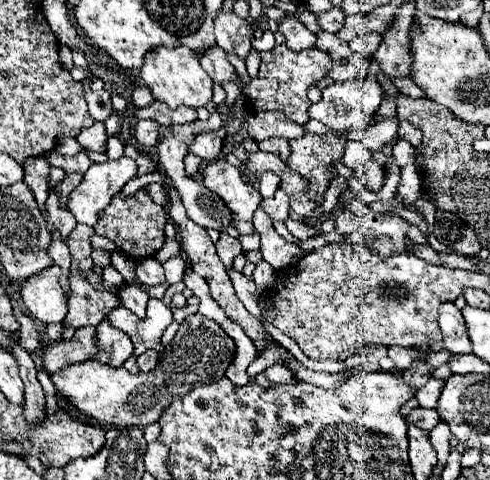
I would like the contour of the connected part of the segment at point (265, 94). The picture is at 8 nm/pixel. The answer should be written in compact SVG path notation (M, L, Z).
M281 33L275 35L277 45L269 53L261 53L261 69L255 79L247 83L243 89L243 95L253 111L283 111L291 121L295 123L307 123L309 115L307 109L311 105L307 97L307 89L327 77L329 65L333 65L333 59L325 51L301 51L293 53L285 45L285 37Z

